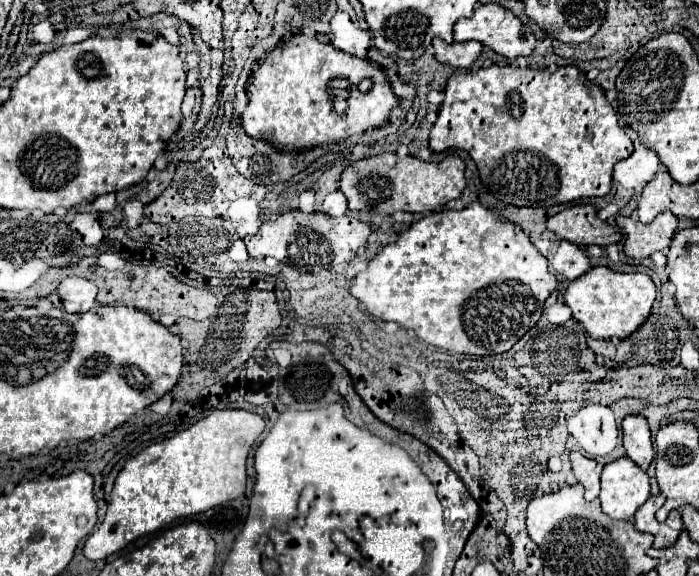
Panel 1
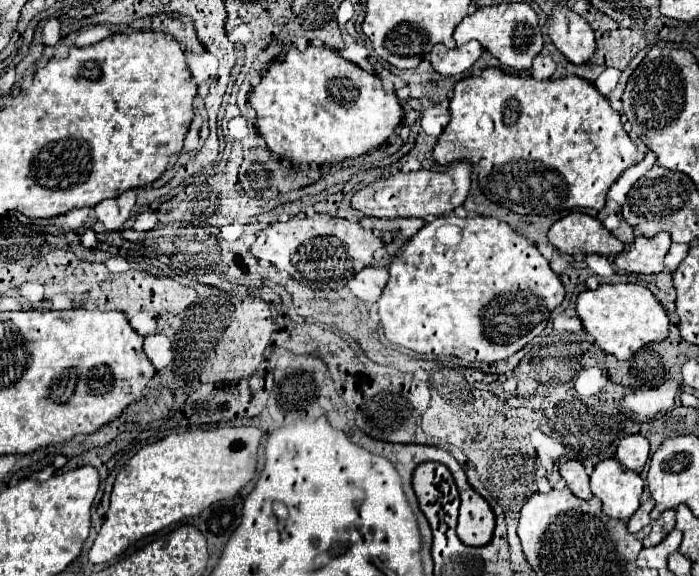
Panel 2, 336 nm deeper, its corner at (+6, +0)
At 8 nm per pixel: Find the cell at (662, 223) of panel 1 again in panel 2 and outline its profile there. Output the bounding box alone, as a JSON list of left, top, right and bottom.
[616,232,670,274]

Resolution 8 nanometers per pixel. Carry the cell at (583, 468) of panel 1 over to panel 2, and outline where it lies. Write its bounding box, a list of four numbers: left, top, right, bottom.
[560,460,594,500]

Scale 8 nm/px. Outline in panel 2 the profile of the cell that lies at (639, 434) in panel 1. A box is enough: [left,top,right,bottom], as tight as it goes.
[616,434,650,472]

